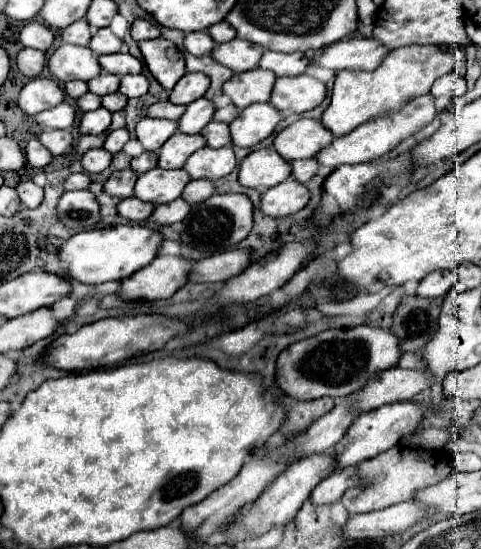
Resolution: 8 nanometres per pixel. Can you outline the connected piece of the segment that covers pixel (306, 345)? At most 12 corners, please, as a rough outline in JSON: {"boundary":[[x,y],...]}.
{"boundary":[[376,326],[326,330],[278,356],[292,398],[348,396],[402,350]]}

